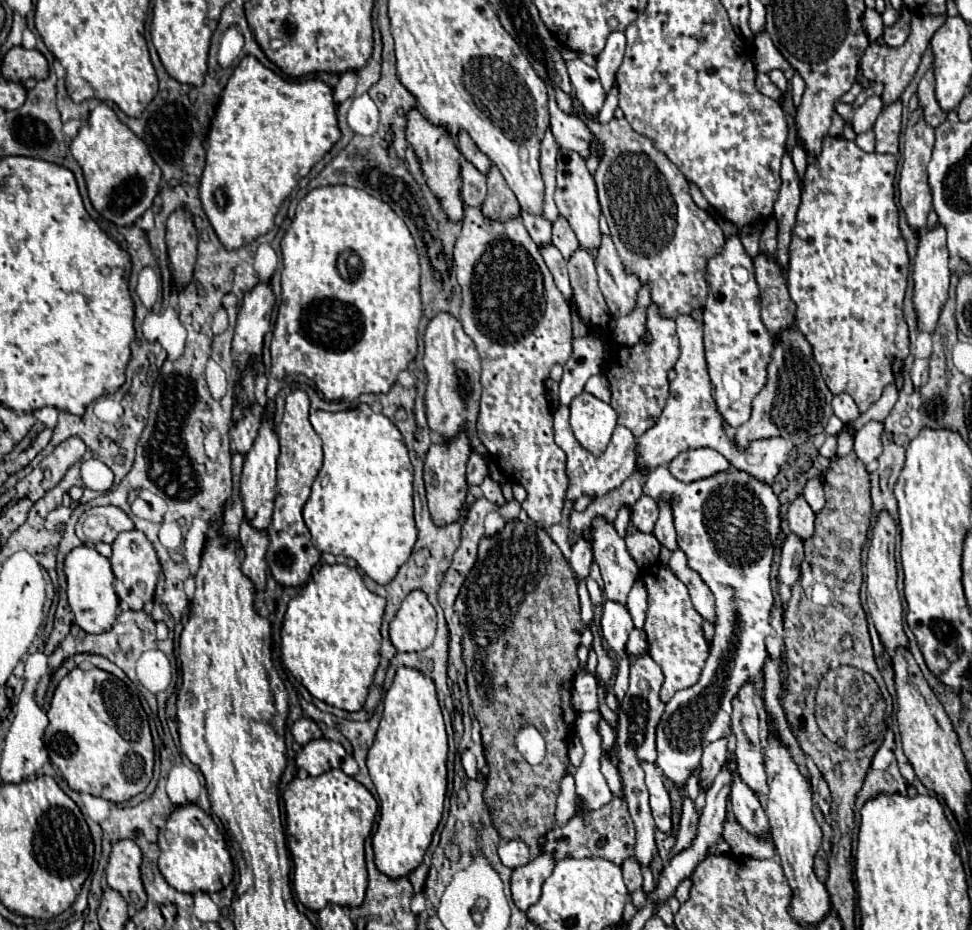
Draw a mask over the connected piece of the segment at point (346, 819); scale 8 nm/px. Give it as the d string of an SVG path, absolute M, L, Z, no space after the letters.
M340 768L316 778L294 778L284 794L286 840L294 862L294 890L310 910L322 910L328 902L360 906L368 888L364 842L370 836L378 804L366 786Z

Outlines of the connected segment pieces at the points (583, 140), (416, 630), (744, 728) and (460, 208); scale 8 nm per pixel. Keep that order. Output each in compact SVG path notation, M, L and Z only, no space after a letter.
M554 98L548 102L548 110L550 110L550 130L556 138L556 144L560 148L576 150L582 158L586 158L588 144L594 142L588 126L584 126L584 122L580 122L576 116L562 112Z
M412 590L390 622L390 640L398 652L420 652L432 644L434 634L436 610L422 590Z
M748 680L732 700L732 732L736 734L738 748L734 752L740 778L756 792L766 794L766 772L762 762L760 742L760 716L754 704L754 682Z
M412 110L408 112L408 128L406 128L406 140L414 146L420 162L422 162L422 170L426 174L428 186L432 188L432 192L440 198L442 202L442 210L444 214L458 222L464 214L464 204L460 200L460 186L458 186L458 174L460 174L460 166L458 166L458 158L460 152L456 150L456 146L448 140L444 128L438 128L434 124L430 124L422 112Z

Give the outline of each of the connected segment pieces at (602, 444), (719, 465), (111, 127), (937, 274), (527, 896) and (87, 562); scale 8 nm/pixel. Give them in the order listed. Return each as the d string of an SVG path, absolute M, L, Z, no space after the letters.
M582 392L570 404L570 426L588 452L602 454L616 428L616 412L610 404Z
M696 448L678 454L670 464L668 470L672 476L680 482L696 482L710 478L714 474L726 472L730 468L730 462L712 448Z
M104 102L90 112L86 124L72 140L70 152L84 172L92 206L106 220L116 226L130 226L152 206L162 172L152 162L144 142L136 138L136 134L132 134L132 130L128 130Z
M936 224L936 228L920 234L918 256L914 264L914 306L922 330L934 332L940 316L940 308L948 298L948 284L950 284L950 264L948 264L948 248L946 248L946 230L944 226Z
M548 854L536 856L526 866L516 868L512 872L510 888L512 888L512 900L518 910L528 910L532 904L538 902L544 880L552 874L552 858Z
M78 546L64 560L64 572L68 578L68 604L74 612L74 622L88 634L100 634L110 630L118 612L118 594L114 590L114 572L106 556L94 546Z

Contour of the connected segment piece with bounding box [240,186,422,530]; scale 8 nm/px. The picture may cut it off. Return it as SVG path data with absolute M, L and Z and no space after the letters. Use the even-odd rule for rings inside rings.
M324 186L324 188L316 188L312 192L308 192L296 208L296 216L290 224L290 228L286 230L284 238L282 238L282 260L284 260L284 268L282 268L282 302L278 308L278 318L276 318L276 326L274 326L274 334L272 334L272 370L268 374L270 378L270 386L266 390L268 394L268 404L266 404L266 418L258 430L258 436L250 448L250 452L246 454L246 462L244 462L244 470L242 470L242 478L240 478L240 494L244 498L244 512L250 518L250 522L258 528L264 530L270 524L272 518L272 508L274 508L274 496L276 496L277 484L277 459L280 450L278 450L278 434L274 430L274 398L278 394L278 380L284 380L290 374L304 374L306 378L310 378L318 392L326 398L326 400L346 400L352 402L362 394L388 394L390 388L394 386L398 372L406 370L408 364L414 360L416 350L418 350L418 322L422 316L422 304L420 304L420 264L418 264L418 252L414 246L414 238L410 234L410 230L406 228L404 220L382 200L366 194L364 190L358 188L350 188L350 186Z

